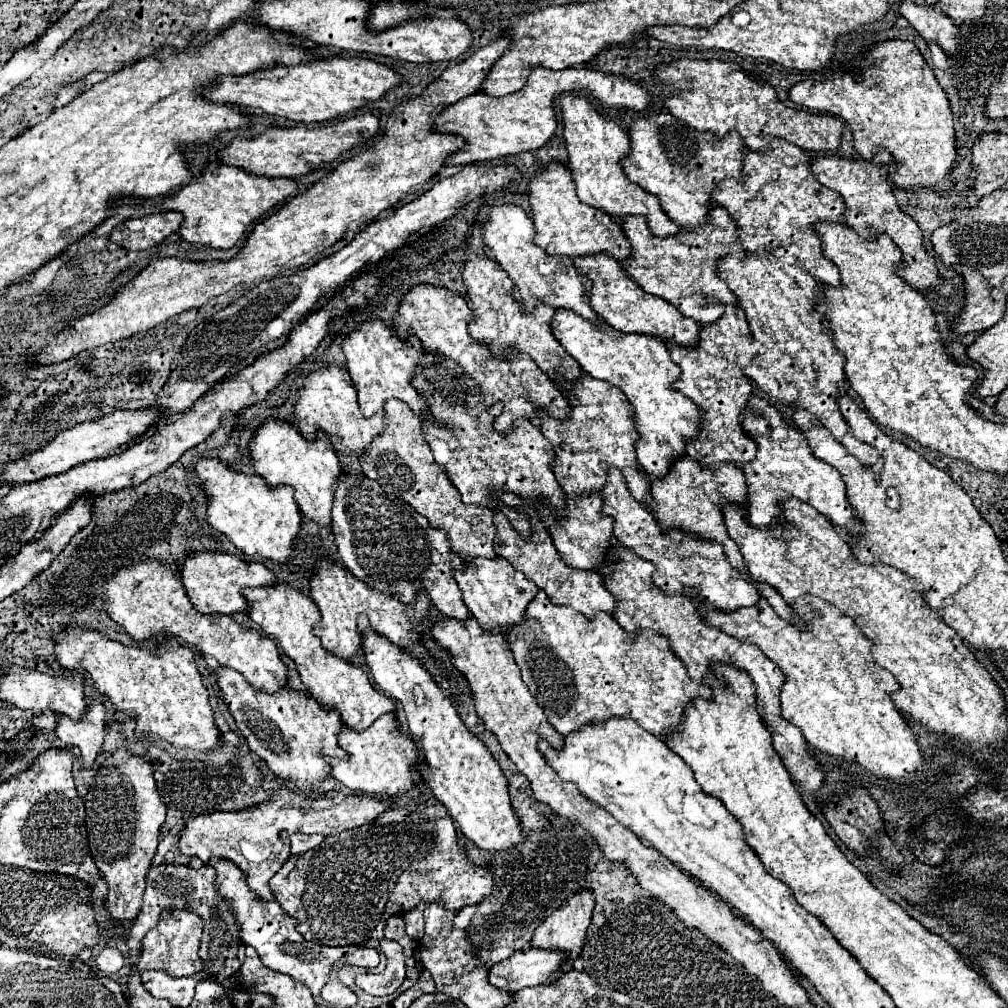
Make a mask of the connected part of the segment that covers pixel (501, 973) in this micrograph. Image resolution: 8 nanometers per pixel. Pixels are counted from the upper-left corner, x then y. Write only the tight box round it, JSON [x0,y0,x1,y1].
[488,948,562,994]

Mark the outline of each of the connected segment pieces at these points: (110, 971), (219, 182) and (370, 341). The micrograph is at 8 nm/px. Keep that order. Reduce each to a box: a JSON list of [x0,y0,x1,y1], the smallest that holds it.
[[96,946,124,976],[160,164,298,250],[342,320,442,426]]

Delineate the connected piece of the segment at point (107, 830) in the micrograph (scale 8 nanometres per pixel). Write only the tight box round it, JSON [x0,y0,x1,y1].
[84,750,166,922]

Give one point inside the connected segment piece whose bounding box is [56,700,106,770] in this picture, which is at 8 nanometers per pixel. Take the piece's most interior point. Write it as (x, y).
(88, 736)

